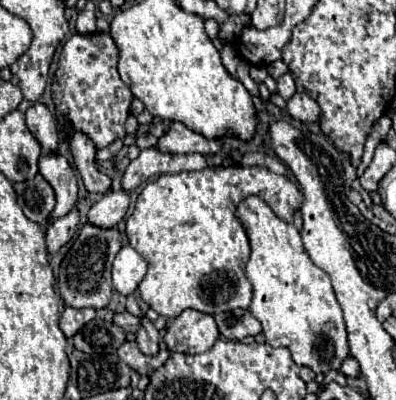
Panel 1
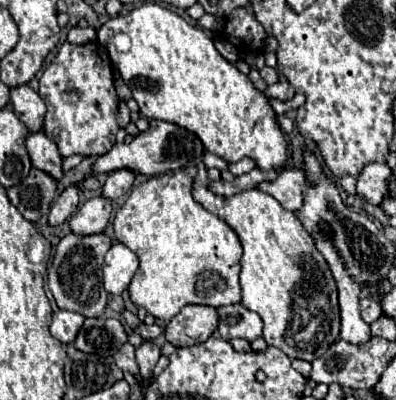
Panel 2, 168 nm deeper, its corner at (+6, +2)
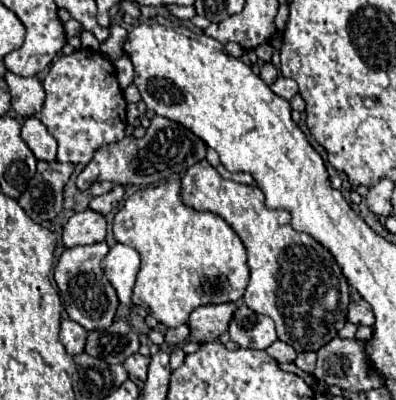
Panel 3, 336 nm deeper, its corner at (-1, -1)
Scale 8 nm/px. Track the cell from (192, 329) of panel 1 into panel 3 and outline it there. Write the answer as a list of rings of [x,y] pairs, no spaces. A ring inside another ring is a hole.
[[[224,302],[224,304],[208,304],[198,306],[190,314],[190,340],[204,344],[216,340],[220,334],[228,330],[228,324],[232,320],[232,314],[236,312],[236,302]]]

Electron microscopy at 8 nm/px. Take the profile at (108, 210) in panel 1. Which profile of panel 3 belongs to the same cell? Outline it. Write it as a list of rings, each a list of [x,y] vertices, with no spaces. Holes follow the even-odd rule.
[[[84,210],[70,216],[70,220],[62,230],[64,248],[104,242],[104,238],[106,238],[106,220],[102,214],[94,210]]]

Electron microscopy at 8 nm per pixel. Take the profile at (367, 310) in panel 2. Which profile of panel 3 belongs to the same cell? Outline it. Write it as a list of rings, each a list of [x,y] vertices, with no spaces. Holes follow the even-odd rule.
[[[362,298],[352,300],[348,304],[348,322],[356,324],[356,326],[372,326],[374,324],[374,314],[368,302],[364,302]]]

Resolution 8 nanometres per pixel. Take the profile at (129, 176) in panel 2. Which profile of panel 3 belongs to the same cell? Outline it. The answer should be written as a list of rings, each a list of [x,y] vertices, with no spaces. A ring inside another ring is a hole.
[[[114,186],[112,192],[92,198],[88,208],[94,210],[94,212],[100,212],[100,214],[108,214],[110,210],[114,210],[118,206],[118,202],[122,200],[122,196],[124,196],[124,186]]]

